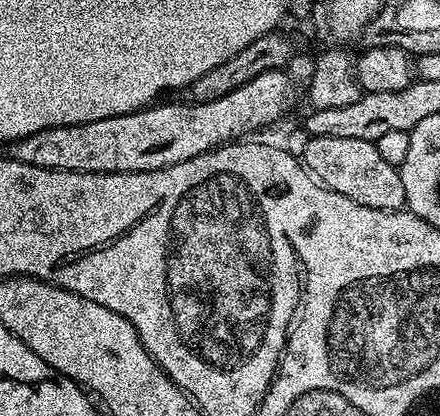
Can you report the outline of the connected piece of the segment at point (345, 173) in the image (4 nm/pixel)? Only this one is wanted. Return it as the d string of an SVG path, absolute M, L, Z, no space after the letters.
M341 136L312 138L305 144L302 163L312 178L341 196L349 196L365 208L402 210L406 207L405 184L401 184L399 167L379 151L380 147L365 140L344 140Z

